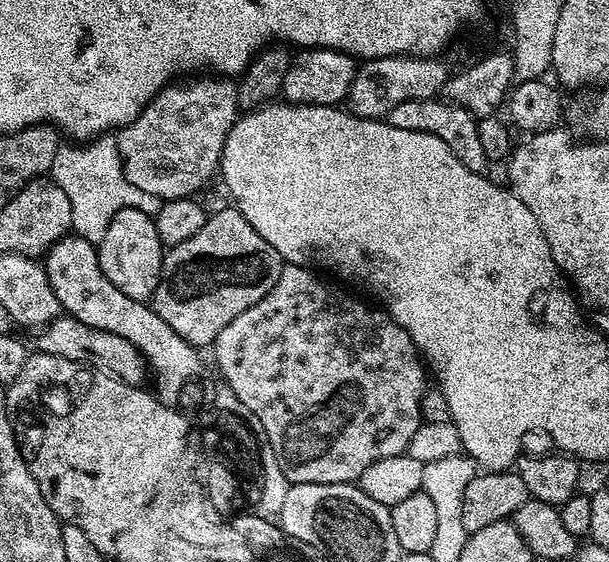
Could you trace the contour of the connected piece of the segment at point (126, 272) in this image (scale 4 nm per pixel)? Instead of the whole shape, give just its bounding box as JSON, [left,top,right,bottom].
[96,208,164,302]

